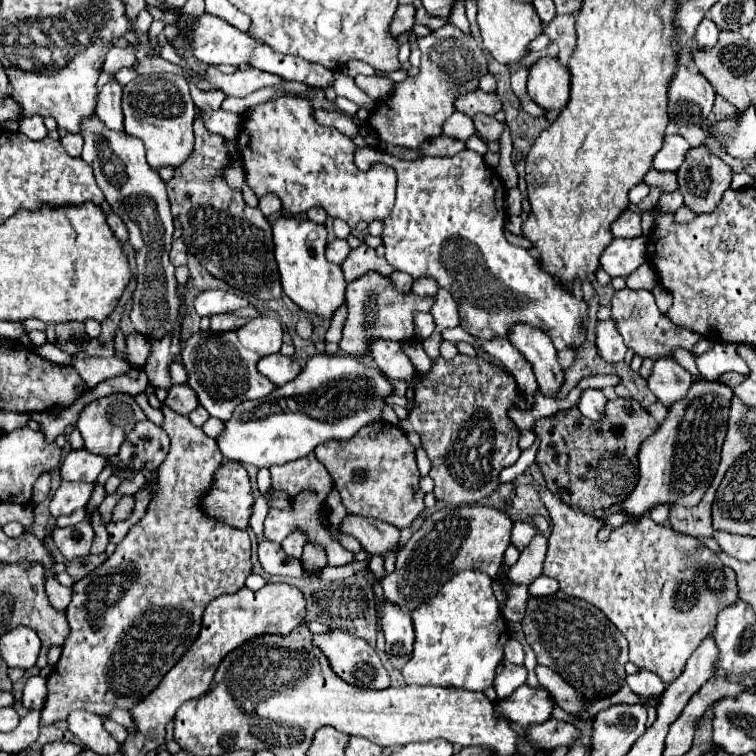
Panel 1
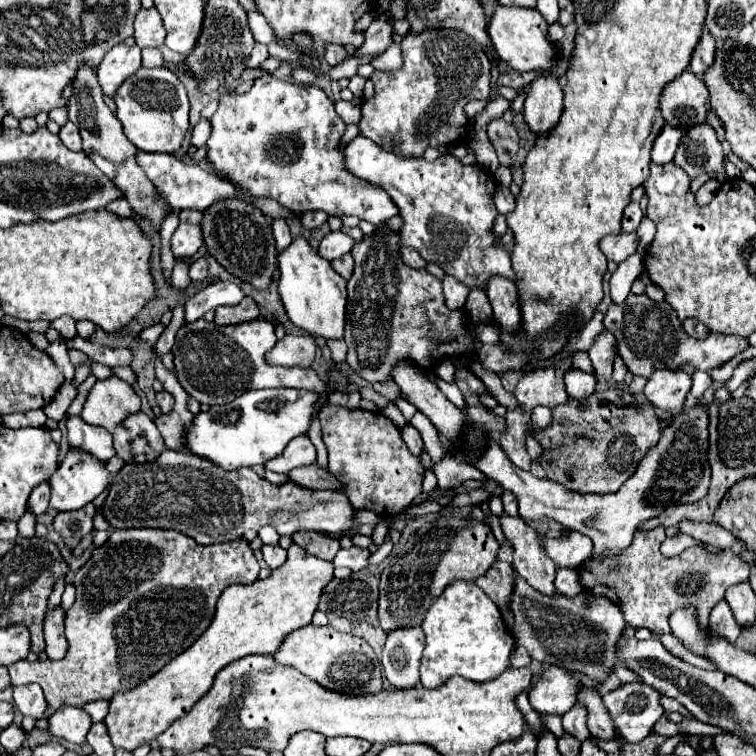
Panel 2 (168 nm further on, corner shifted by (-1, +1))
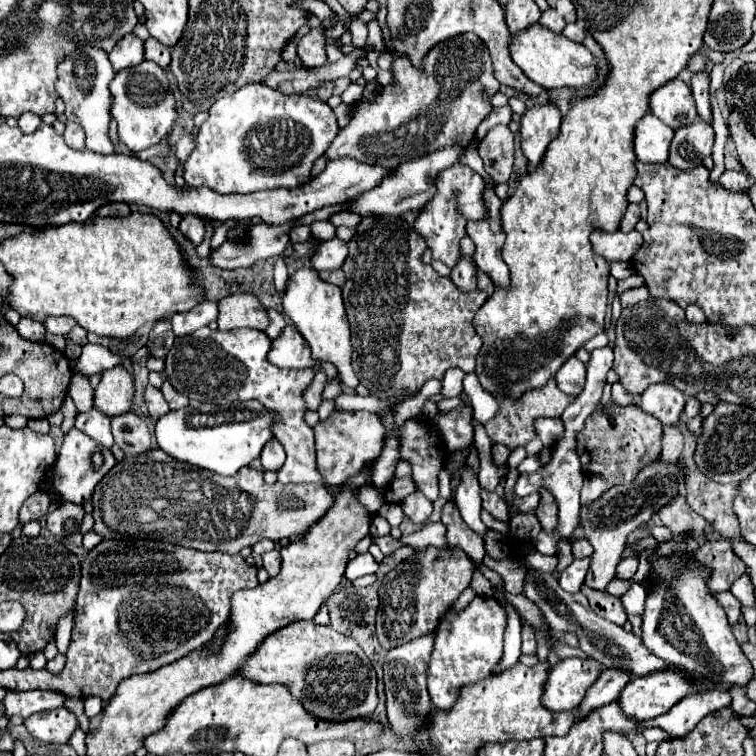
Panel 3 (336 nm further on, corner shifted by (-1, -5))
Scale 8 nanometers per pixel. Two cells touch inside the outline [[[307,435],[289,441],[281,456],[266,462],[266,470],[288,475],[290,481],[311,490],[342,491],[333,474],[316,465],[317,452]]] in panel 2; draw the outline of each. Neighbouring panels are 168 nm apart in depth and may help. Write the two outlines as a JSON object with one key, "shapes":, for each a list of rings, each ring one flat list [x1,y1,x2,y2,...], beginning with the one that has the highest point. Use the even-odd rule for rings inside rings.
{"shapes":[[[307,435,297,436,289,441,281,456,266,462,266,470,277,474,290,475,295,468,316,464,317,452]],[[318,465,295,468,288,475,290,481,311,490,342,491,341,483,333,474,321,469]]]}

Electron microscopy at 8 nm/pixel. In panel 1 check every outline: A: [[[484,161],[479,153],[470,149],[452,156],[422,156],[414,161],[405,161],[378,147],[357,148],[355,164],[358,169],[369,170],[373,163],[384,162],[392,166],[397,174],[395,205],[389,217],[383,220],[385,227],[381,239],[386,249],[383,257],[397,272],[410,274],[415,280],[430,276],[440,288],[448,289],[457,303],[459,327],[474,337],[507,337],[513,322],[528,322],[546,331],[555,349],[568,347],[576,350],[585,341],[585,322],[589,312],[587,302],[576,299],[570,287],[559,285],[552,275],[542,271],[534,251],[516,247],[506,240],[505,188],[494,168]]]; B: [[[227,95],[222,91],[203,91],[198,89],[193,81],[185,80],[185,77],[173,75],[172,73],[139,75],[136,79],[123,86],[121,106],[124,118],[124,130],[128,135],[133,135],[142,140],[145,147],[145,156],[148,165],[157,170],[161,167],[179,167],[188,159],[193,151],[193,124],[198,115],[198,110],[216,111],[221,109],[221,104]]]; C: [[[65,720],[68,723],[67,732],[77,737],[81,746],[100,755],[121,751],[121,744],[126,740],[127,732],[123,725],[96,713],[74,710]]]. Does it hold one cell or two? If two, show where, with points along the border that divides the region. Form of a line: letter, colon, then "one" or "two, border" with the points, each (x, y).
A: one
B: two, border (187, 80), (187, 88), (191, 100), (198, 109)
C: two, border (103, 718), (103, 728), (121, 743)

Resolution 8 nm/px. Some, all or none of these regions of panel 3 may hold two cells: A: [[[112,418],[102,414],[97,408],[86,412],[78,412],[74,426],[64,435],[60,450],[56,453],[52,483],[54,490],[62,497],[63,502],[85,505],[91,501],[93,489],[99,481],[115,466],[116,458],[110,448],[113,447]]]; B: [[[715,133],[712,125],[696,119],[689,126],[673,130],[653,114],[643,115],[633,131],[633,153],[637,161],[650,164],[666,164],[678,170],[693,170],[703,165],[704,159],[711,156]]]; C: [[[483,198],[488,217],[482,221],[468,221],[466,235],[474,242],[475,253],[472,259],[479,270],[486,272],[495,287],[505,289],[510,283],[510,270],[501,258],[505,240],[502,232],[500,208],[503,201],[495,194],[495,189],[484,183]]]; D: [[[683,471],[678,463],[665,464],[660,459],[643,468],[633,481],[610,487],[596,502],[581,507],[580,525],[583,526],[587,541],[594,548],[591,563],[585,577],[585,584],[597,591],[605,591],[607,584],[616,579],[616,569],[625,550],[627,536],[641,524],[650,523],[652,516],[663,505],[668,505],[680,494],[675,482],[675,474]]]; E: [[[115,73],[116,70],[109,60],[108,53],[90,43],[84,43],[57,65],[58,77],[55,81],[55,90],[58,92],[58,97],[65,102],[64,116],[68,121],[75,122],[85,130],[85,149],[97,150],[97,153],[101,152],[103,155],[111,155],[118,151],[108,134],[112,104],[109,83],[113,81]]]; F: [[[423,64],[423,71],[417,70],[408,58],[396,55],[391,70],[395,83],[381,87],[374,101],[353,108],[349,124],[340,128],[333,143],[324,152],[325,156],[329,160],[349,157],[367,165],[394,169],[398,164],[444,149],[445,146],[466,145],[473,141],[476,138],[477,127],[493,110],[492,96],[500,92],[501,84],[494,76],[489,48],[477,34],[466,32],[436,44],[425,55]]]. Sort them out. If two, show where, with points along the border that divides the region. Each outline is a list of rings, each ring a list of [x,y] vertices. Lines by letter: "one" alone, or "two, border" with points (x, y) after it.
A: two, border (74, 426), (92, 438), (109, 449)
B: two, border (674, 130), (668, 145), (667, 162)
C: one
D: one
E: one
F: one

